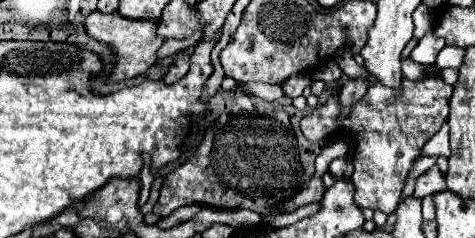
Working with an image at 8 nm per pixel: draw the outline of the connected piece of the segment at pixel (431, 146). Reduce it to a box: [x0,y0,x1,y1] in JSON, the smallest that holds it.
[421,121,451,158]

